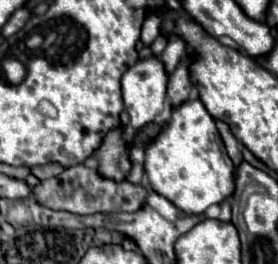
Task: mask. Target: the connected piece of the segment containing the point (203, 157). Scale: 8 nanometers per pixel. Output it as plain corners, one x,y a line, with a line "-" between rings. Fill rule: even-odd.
187,100
171,108
171,118
145,150
145,176
161,196
167,196
179,210
201,214
211,204
233,194
233,162
229,160
215,120
201,100

